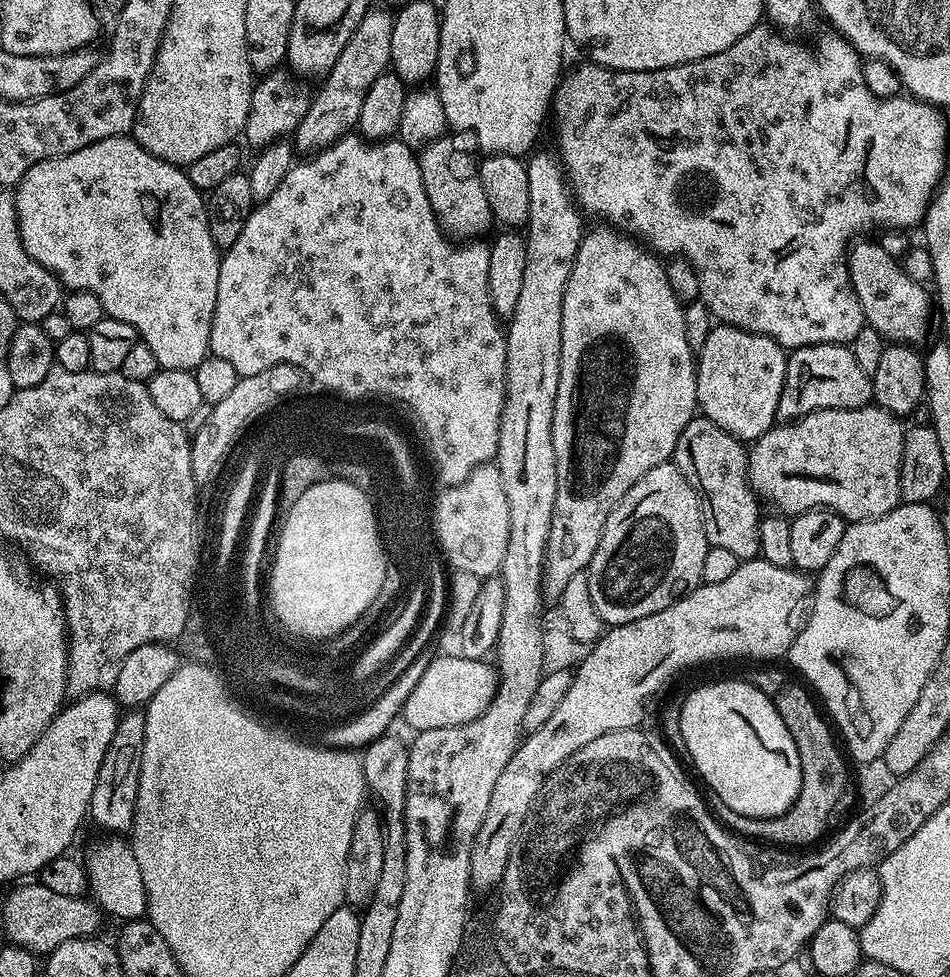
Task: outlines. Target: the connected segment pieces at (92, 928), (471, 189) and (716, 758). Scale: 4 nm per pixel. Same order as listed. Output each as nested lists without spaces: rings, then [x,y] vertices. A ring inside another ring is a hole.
[[[24,882],[4,900],[4,932],[11,943],[37,954],[53,952],[62,942],[74,938],[95,937],[106,921],[106,913],[99,904],[84,896],[66,897],[48,890],[39,882]],[[24,884],[24,885],[23,885]],[[89,900],[89,901],[88,901]]]
[[[470,130],[449,131],[423,145],[418,159],[426,198],[430,198],[430,206],[445,233],[460,242],[483,237],[480,235],[494,224],[494,217],[480,181],[476,135]]]
[[[744,678],[739,680],[716,680],[713,684],[701,683],[686,698],[682,706],[680,740],[688,744],[688,756],[700,776],[712,787],[712,792],[723,807],[734,810],[750,818],[774,818],[786,814],[802,790],[802,760],[798,756],[791,732],[776,709],[773,697],[749,684]]]

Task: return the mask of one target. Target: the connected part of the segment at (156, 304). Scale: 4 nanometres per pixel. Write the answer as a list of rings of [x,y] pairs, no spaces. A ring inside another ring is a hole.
[[[131,135],[102,138],[102,142],[94,142],[69,156],[51,156],[48,160],[38,162],[26,170],[26,174],[16,186],[16,217],[20,227],[22,246],[34,262],[46,266],[58,277],[65,289],[77,292],[86,290],[102,302],[105,316],[113,316],[116,320],[126,322],[136,328],[137,337],[150,350],[154,350],[154,358],[158,358],[161,368],[174,370],[195,370],[204,357],[209,355],[210,326],[214,318],[214,306],[218,302],[218,270],[220,269],[221,249],[216,247],[214,238],[210,238],[210,222],[208,206],[200,189],[190,182],[187,171],[183,167],[166,162],[154,154],[150,154]]]

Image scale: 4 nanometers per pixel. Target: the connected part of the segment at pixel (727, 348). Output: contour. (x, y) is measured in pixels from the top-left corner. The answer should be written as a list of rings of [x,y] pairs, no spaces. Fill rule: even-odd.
[[[717,323],[706,338],[706,346],[698,349],[696,362],[696,403],[699,411],[722,430],[741,442],[754,442],[777,423],[776,411],[784,385],[785,349],[769,336],[748,332],[732,324]]]

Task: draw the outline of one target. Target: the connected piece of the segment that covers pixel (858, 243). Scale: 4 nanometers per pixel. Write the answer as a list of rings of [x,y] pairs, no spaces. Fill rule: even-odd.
[[[872,238],[857,239],[848,250],[848,277],[864,311],[865,321],[882,333],[885,341],[909,346],[923,345],[929,339],[928,327],[932,320],[934,324],[934,300],[929,289],[912,279],[897,257],[887,252],[875,239],[868,239]]]

